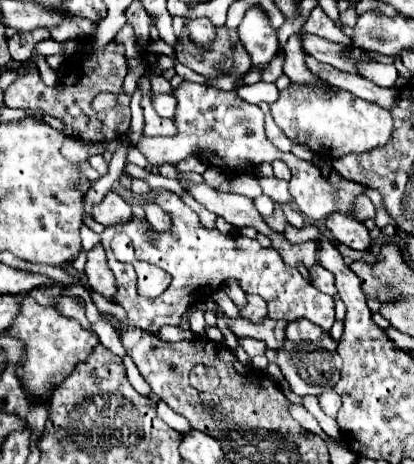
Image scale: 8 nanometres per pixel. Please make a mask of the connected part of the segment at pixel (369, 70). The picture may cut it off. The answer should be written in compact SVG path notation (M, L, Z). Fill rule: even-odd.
M368 61L368 63L358 63L358 71L374 81L380 87L394 87L394 81L398 77L398 71L394 65L384 65L378 61Z

